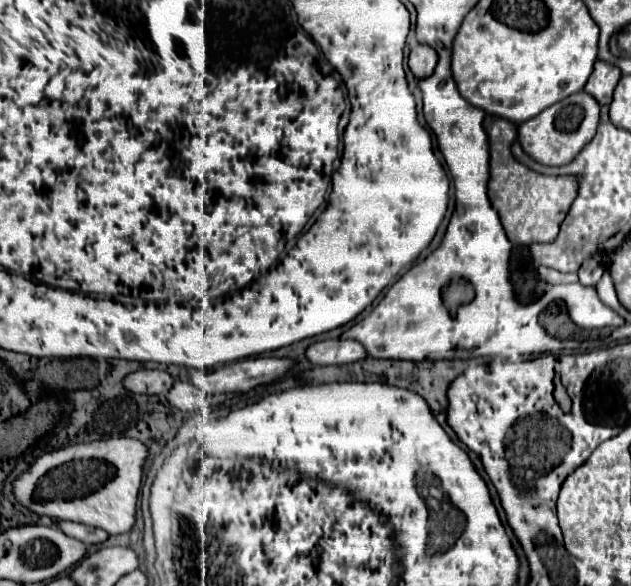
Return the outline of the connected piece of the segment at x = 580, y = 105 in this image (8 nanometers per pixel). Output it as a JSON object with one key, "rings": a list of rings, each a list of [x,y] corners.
{"rings":[[[587,92],[571,94],[561,102],[553,104],[551,108],[543,110],[539,116],[523,122],[517,130],[517,140],[521,148],[539,164],[545,166],[565,166],[569,164],[587,142],[595,136],[599,124],[599,104]]]}

